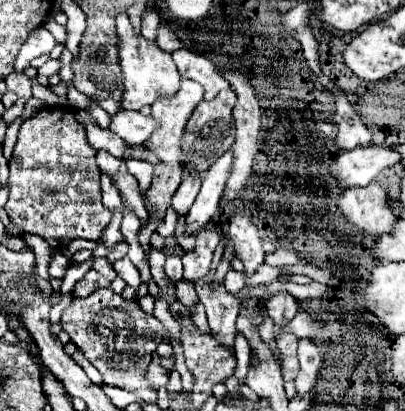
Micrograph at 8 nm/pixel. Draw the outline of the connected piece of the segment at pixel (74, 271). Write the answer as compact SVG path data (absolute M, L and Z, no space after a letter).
M85 260L85 262L75 264L73 268L69 268L69 270L67 270L67 280L65 280L63 286L61 286L61 294L69 292L69 290L75 286L75 282L79 282L91 268L93 268L93 260Z

